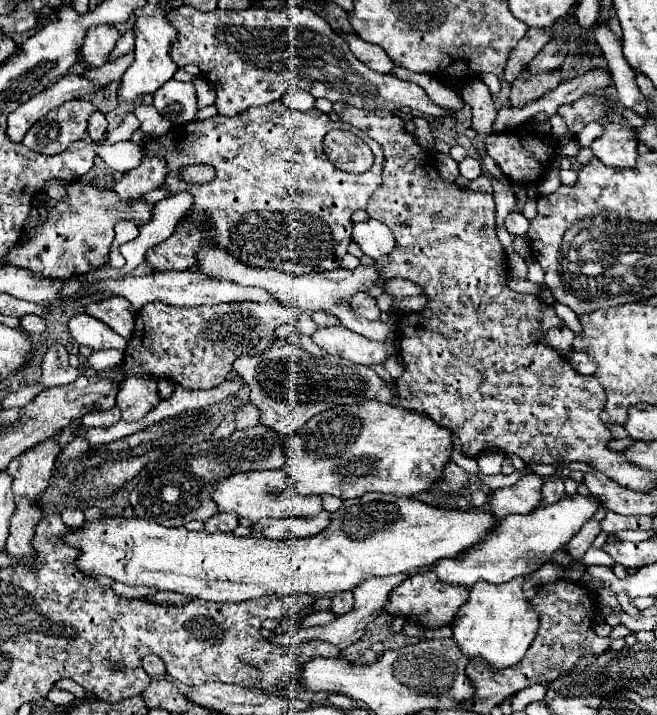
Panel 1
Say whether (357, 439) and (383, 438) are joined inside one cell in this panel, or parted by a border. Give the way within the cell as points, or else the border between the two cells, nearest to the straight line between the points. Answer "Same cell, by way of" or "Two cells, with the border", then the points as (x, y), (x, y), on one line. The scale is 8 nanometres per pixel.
Same cell, by way of (370, 438)

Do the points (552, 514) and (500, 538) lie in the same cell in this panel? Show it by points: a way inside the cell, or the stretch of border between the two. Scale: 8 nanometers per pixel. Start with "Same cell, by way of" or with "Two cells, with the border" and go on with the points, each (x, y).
Same cell, by way of (536, 539)

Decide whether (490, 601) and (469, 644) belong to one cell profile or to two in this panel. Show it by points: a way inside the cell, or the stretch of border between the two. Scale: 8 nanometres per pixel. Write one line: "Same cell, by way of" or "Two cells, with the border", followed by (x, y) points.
Same cell, by way of (470, 644)

